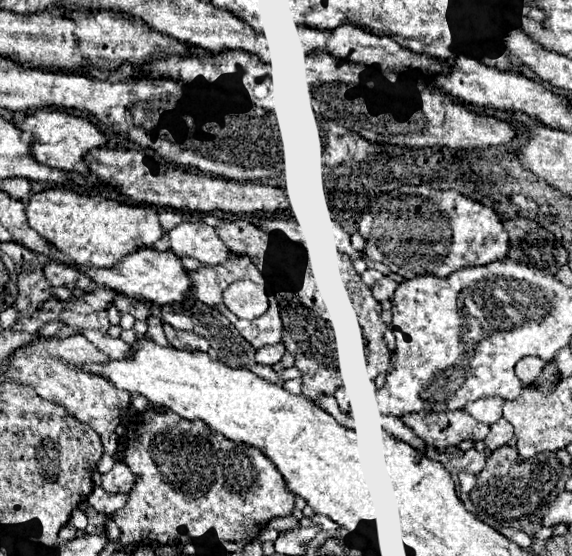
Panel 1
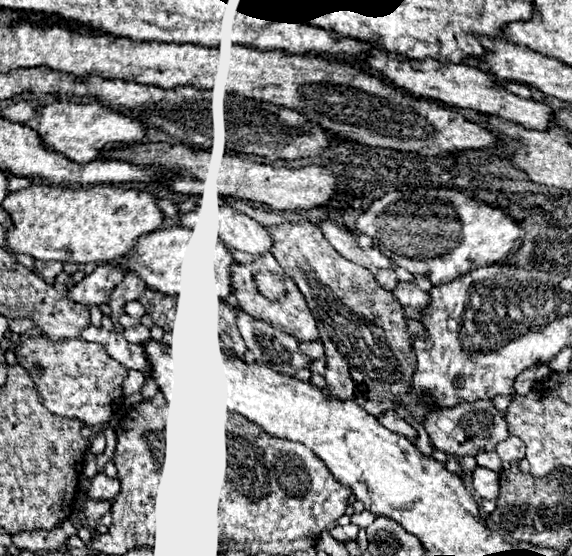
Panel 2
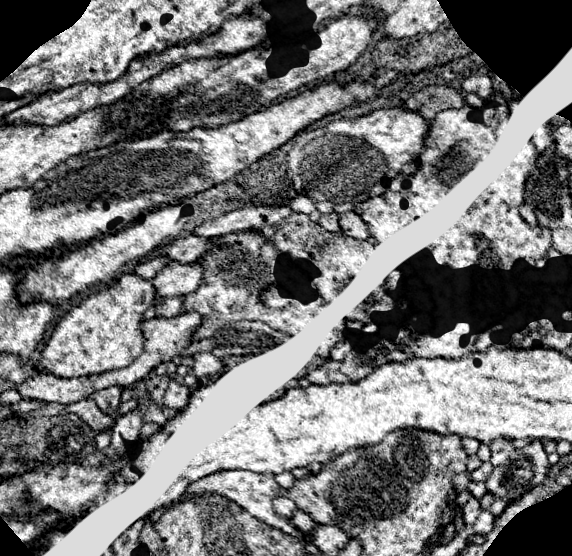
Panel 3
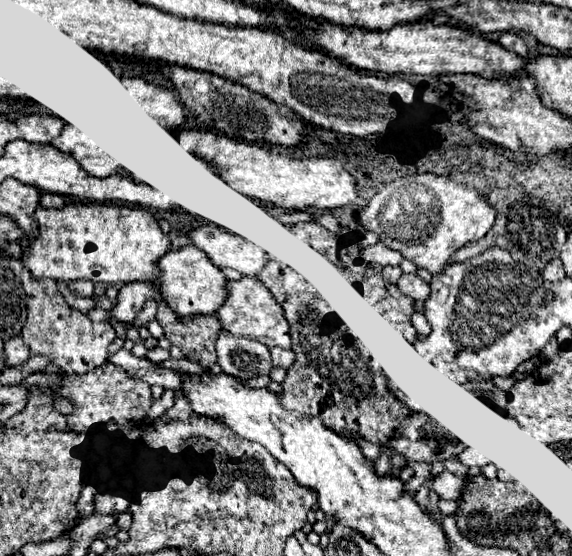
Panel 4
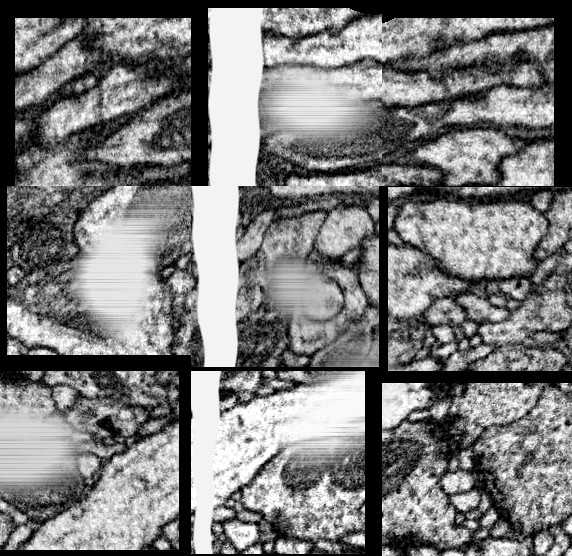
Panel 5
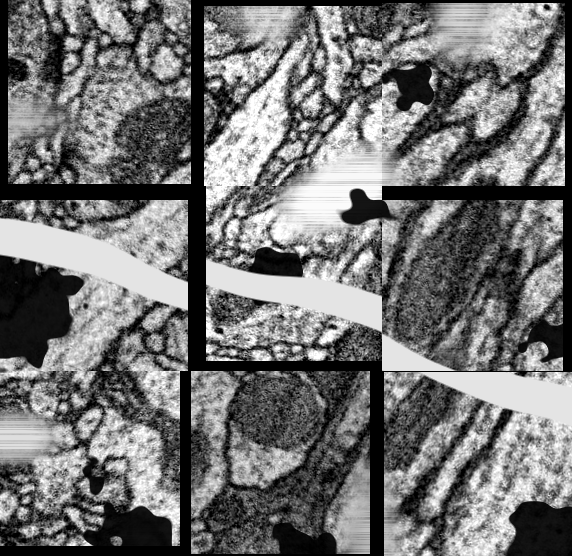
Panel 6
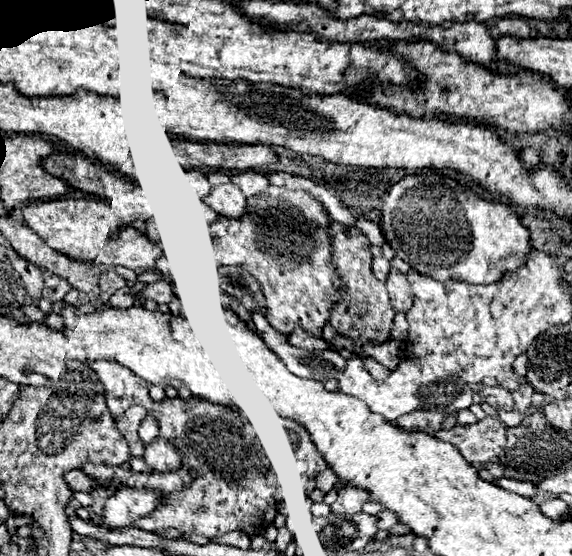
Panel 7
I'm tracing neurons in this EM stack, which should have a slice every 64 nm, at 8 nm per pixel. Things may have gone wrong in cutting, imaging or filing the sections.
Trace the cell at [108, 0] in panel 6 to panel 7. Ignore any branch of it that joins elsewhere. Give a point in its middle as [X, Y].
[133, 503]

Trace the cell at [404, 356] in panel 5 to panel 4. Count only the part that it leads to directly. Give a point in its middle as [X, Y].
[194, 337]

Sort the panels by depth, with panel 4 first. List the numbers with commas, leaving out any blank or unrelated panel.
4, 2, 5, 1, 6, 3, 7

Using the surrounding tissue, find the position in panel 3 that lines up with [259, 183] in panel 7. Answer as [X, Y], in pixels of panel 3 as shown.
[181, 246]

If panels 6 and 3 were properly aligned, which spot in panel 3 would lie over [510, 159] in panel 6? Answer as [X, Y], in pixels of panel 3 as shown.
[2, 226]

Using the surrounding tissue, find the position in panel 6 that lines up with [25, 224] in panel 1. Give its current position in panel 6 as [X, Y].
[410, 58]

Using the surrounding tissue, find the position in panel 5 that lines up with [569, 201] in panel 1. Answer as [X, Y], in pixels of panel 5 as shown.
[11, 196]

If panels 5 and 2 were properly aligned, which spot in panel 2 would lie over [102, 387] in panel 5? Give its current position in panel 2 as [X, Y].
[461, 398]

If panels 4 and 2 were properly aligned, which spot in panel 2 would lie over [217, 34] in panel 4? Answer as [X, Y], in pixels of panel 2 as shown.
[191, 53]

